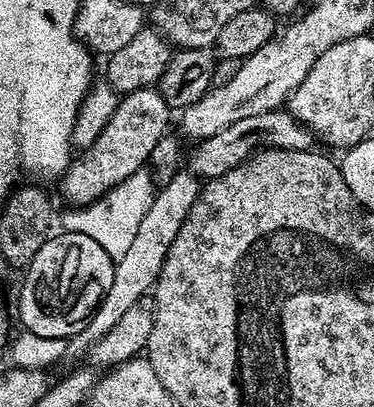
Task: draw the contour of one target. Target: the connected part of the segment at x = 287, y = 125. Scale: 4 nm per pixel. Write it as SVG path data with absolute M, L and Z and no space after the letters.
M289 109L260 112L260 116L244 116L244 120L236 120L236 124L228 124L216 136L208 136L197 143L194 151L189 151L188 166L199 179L209 180L224 176L240 163L247 162L259 150L309 150L316 139L303 122L297 122Z

